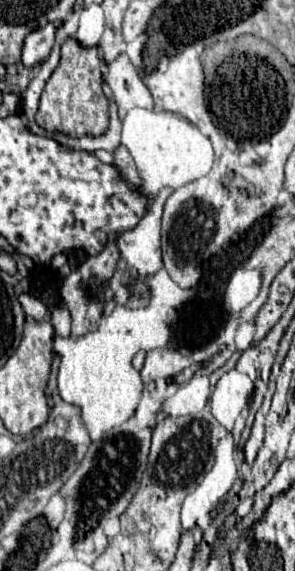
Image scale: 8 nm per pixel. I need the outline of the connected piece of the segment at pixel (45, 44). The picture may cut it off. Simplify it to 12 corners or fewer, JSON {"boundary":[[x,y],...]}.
{"boundary":[[51,23],[29,33],[23,67],[43,63],[55,41]]}

